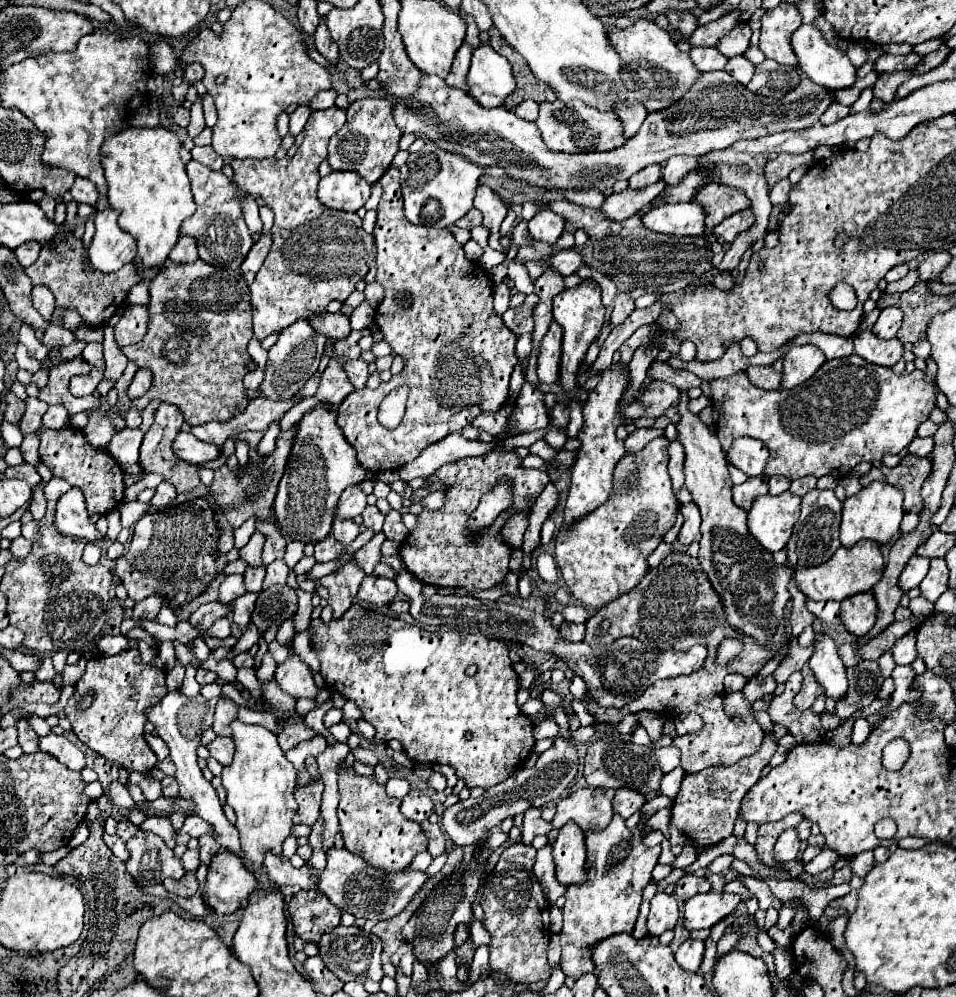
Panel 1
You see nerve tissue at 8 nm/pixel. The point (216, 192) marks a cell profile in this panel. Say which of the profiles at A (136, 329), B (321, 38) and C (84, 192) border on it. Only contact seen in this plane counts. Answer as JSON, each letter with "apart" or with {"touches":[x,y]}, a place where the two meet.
{"A":"apart","B":"apart","C":"apart"}

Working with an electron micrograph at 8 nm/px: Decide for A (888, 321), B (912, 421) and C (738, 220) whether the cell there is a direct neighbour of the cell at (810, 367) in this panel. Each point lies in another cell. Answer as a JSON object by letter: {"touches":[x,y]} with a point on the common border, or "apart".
{"A":"apart","B":{"touches":[805,381]},"C":"apart"}

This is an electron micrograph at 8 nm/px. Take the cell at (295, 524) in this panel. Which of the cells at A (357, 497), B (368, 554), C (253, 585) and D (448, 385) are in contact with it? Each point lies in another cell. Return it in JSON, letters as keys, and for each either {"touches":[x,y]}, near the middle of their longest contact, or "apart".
{"A":{"touches":[340,496]},"B":"apart","C":"apart","D":{"touches":[350,444]}}

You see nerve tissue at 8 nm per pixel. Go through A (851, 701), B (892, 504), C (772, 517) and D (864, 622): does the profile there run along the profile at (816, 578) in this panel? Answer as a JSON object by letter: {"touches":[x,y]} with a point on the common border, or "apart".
{"A":"apart","B":{"touches":[859,541]},"C":"apart","D":{"touches":[855,593]}}

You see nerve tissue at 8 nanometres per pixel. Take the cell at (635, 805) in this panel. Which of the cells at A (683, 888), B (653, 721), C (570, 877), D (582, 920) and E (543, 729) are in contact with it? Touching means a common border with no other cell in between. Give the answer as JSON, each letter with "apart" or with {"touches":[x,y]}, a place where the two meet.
{"A":"apart","B":"apart","C":"apart","D":{"touches":[620,815]},"E":"apart"}

